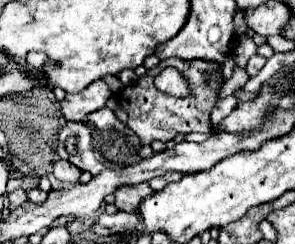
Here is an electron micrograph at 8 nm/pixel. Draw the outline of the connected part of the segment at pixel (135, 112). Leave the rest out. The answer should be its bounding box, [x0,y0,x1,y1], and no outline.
[120,59,224,145]

